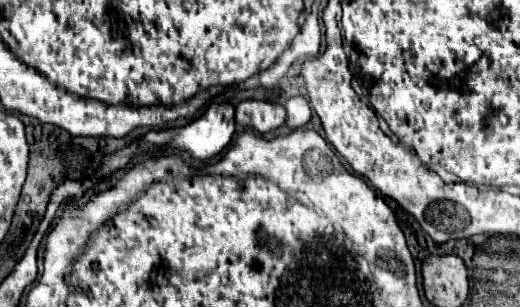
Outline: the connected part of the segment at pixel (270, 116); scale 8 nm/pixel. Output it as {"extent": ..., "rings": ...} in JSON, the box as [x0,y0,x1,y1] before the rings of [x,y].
{"extent":[236,101,286,133],"rings":[[[240,101],[236,105],[236,125],[244,129],[254,129],[258,133],[268,133],[278,129],[286,121],[286,109],[280,103],[270,101]]]}

